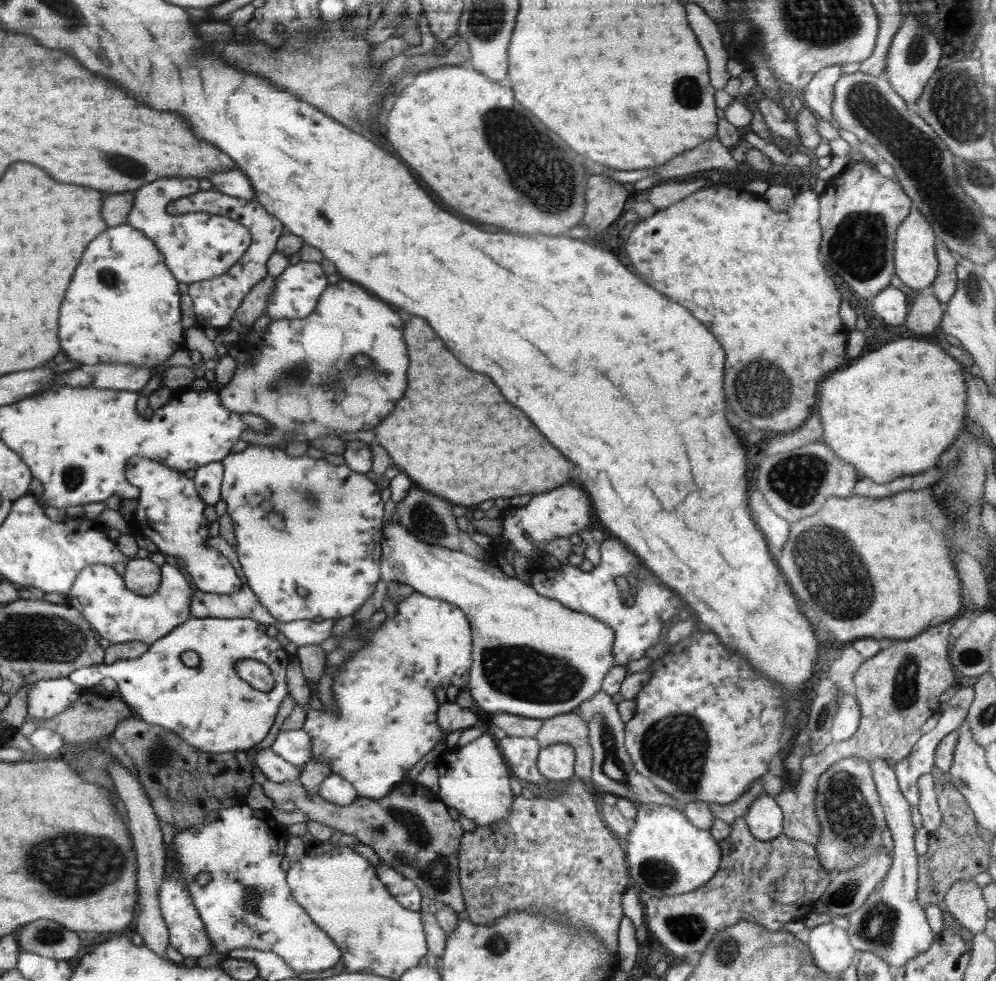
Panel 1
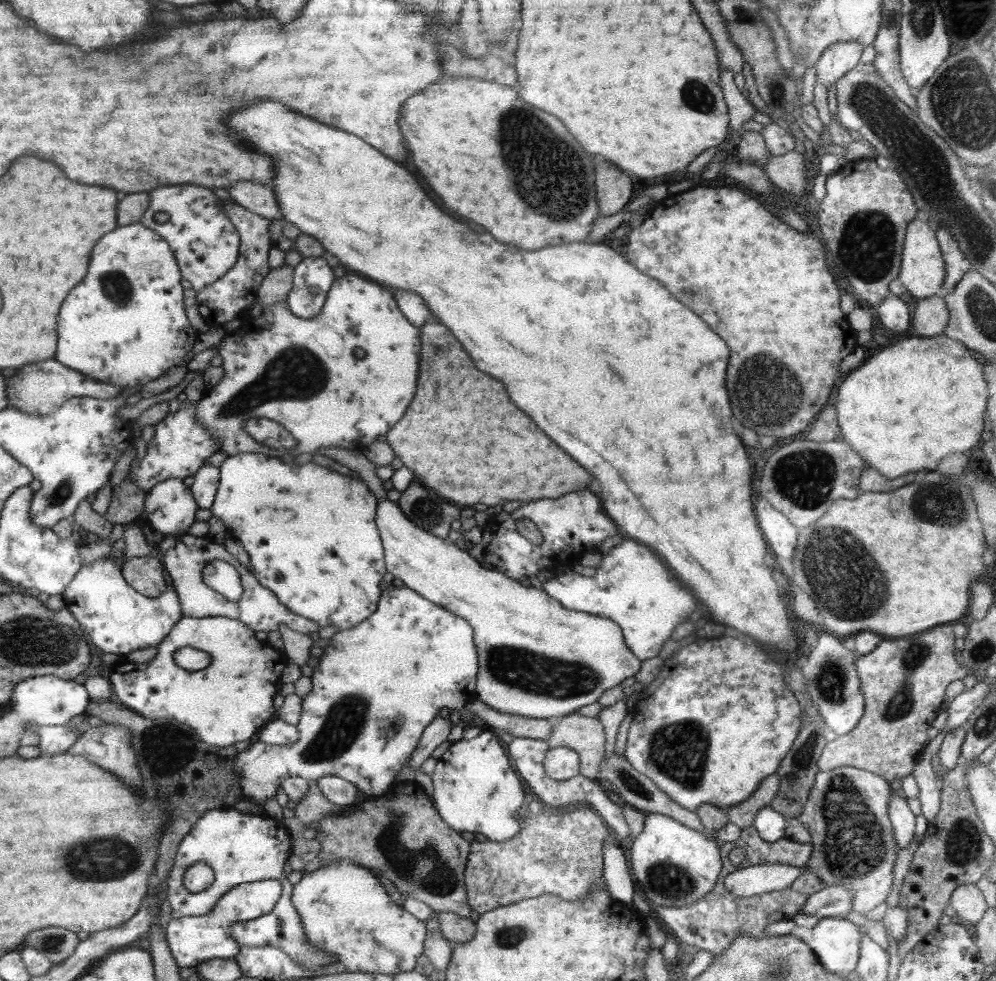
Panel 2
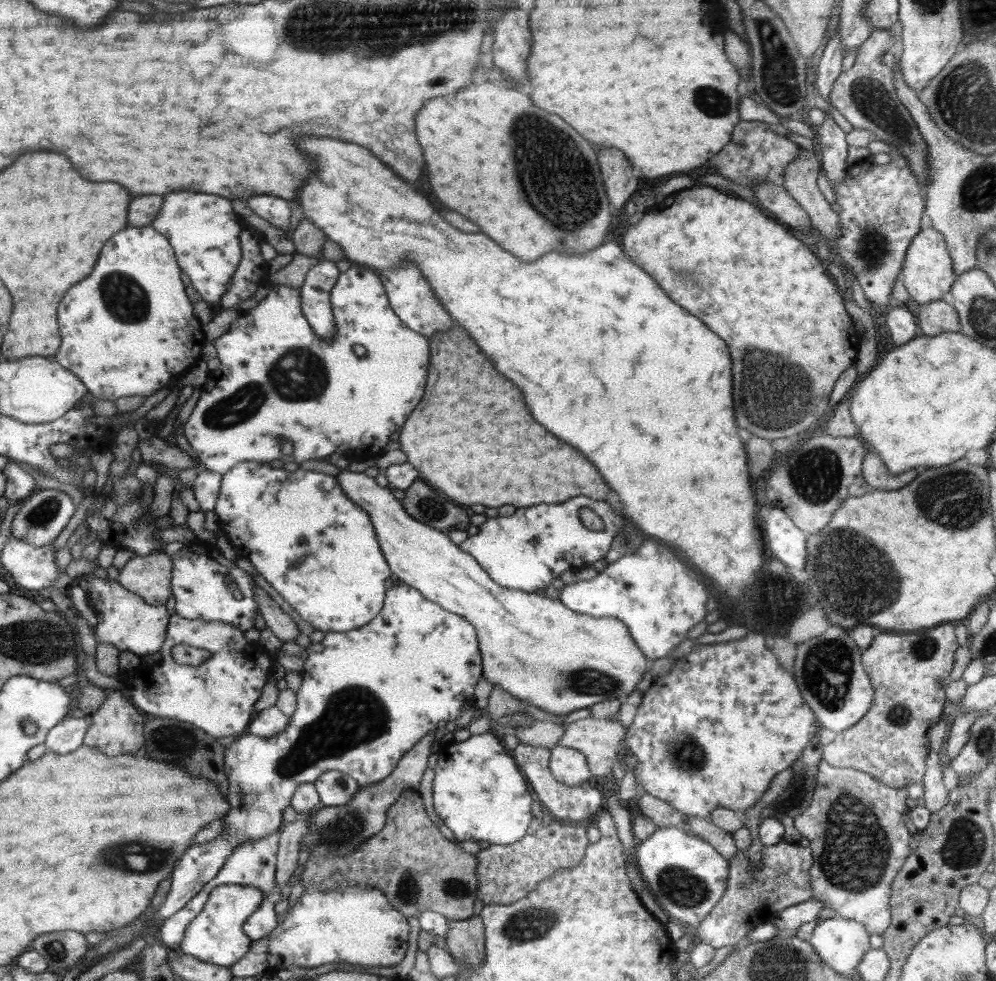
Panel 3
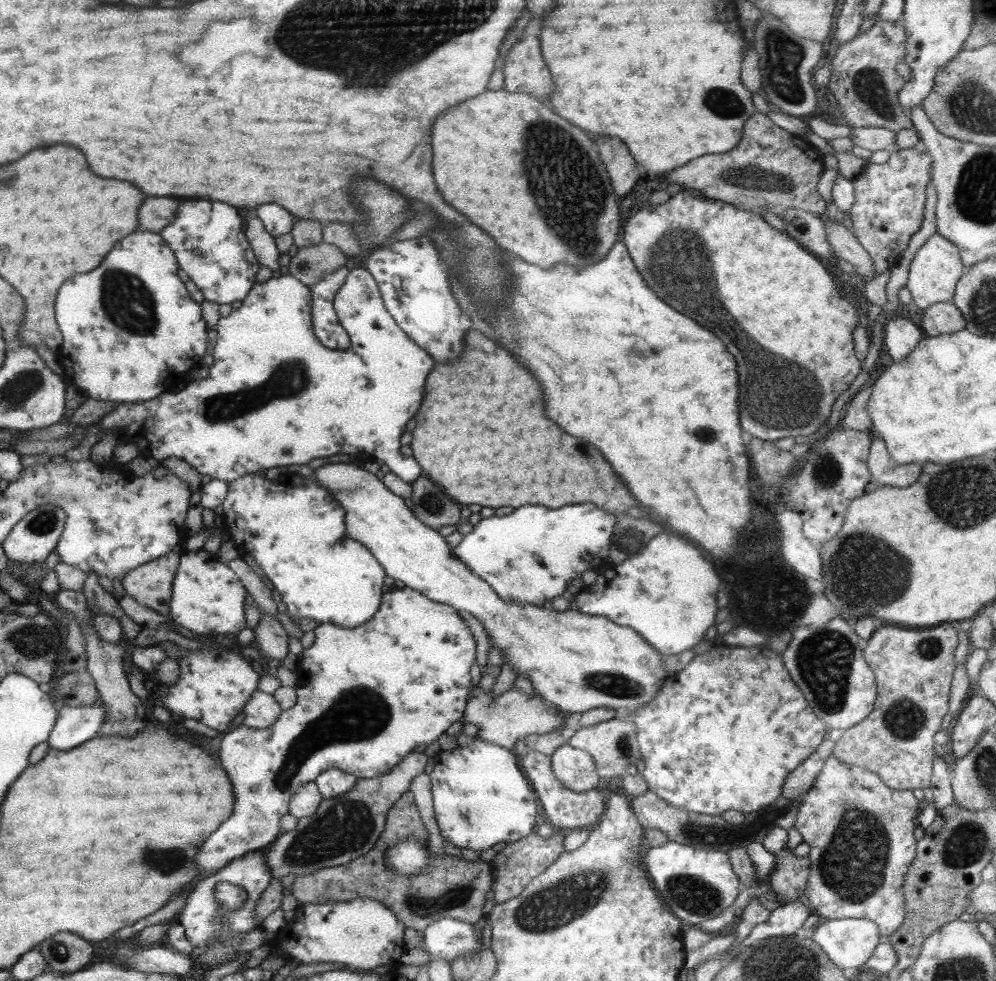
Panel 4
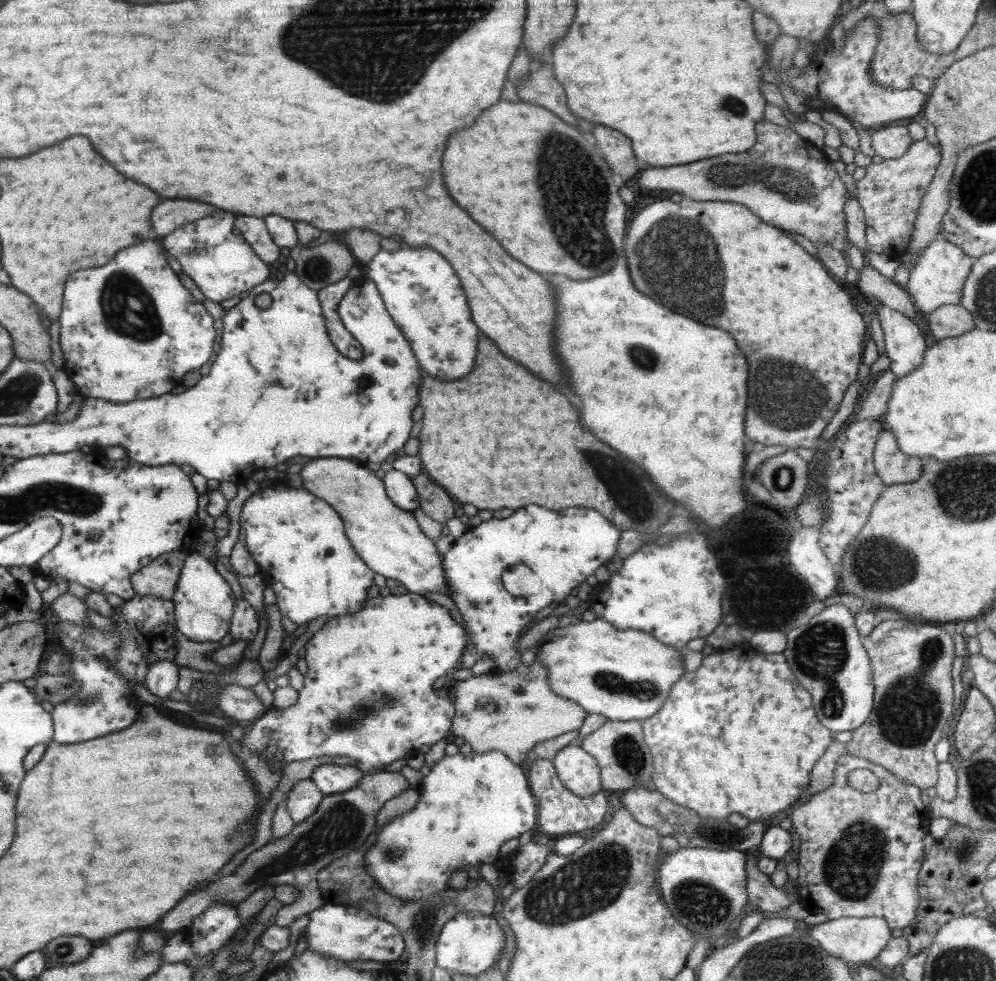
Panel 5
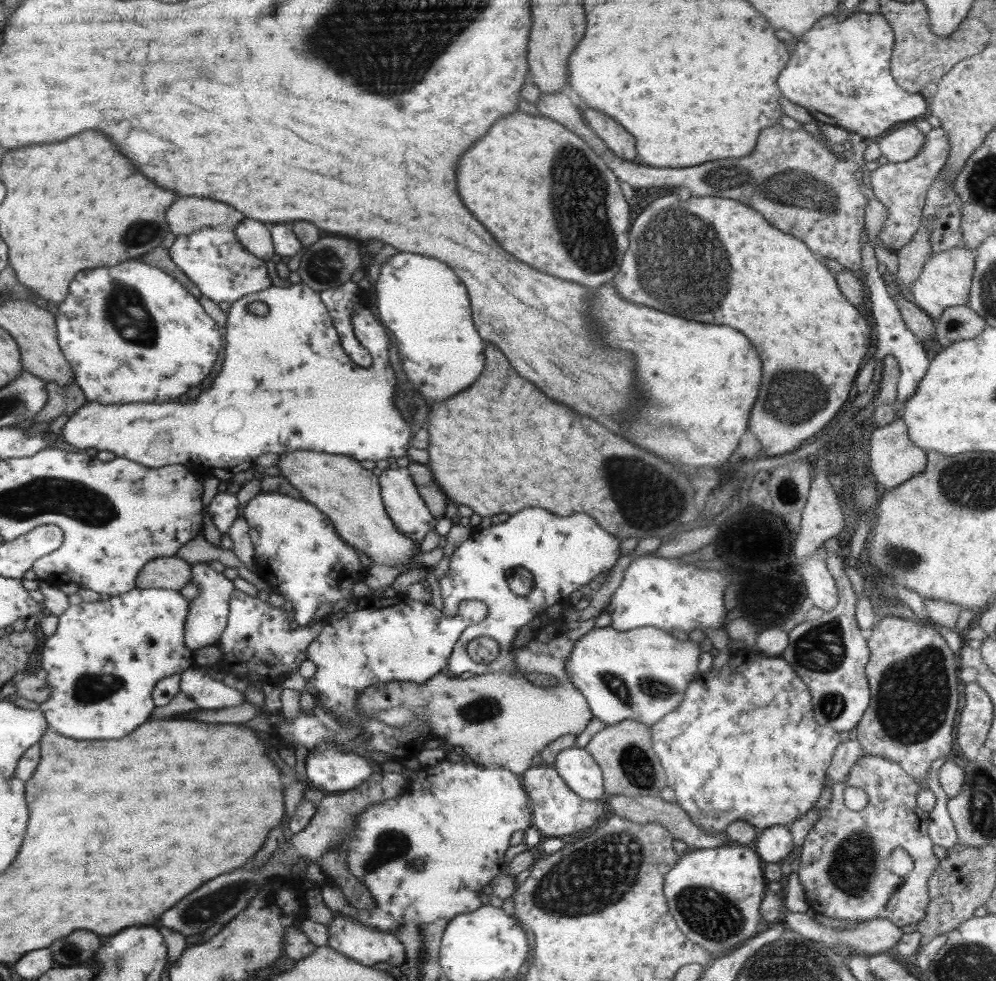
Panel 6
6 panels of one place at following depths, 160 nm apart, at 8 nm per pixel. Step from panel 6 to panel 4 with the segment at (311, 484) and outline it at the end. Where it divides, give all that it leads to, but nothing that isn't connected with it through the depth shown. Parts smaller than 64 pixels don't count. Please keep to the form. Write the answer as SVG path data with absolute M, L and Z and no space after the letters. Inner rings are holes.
M328 464L328 466L322 466L316 470L314 478L318 480L318 484L322 488L329 489L333 494L333 497L338 501L342 501L342 505L345 510L345 525L346 525L346 534L350 538L361 542L373 555L374 558L382 565L382 568L385 570L385 573L394 578L398 585L405 585L408 588L420 591L423 595L426 595L429 600L433 602L438 602L441 604L446 604L452 606L457 612L466 611L470 612L482 626L490 634L491 642L493 642L492 647L500 648L504 654L506 654L506 659L503 662L510 664L518 676L526 676L536 693L542 697L544 703L548 706L554 706L558 710L563 712L586 712L594 708L610 708L618 709L624 708L628 710L629 713L635 713L641 706L644 706L647 702L650 702L656 692L660 690L660 687L663 685L663 680L668 675L667 670L665 669L663 663L663 657L652 645L649 645L643 636L640 636L633 628L629 626L620 626L616 622L612 622L609 618L606 617L593 617L591 614L586 614L580 611L566 610L566 611L554 611L551 606L545 605L543 607L538 607L536 605L520 605L516 601L502 601L502 598L498 596L492 590L492 587L485 581L482 580L477 574L474 574L450 549L448 543L446 543L445 537L438 533L437 529L432 529L430 526L426 526L421 520L416 518L414 511L411 506L407 503L407 500L402 497L390 492L386 485L376 477L376 475L371 474L368 470L362 470L362 468L356 468L352 464Z

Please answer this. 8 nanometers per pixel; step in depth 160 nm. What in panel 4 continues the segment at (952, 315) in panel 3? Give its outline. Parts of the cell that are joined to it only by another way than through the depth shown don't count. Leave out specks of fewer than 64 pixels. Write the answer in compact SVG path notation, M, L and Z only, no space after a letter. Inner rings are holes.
M938 302L925 309L922 330L928 337L954 333L966 329L966 321L953 302Z

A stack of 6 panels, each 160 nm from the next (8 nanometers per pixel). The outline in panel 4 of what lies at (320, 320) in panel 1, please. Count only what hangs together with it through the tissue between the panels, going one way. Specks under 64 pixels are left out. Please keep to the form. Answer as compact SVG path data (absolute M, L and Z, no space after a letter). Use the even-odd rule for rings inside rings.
M355 266L350 270L346 277L346 282L338 289L334 297L334 310L339 318L340 325L348 334L350 340L350 349L344 352L340 350L331 350L322 346L316 339L314 331L312 331L312 315L311 315L311 290L309 286L302 284L300 280L294 278L290 273L281 275L280 277L271 277L270 279L257 283L255 282L241 302L240 308L232 309L228 316L220 317L216 332L218 340L214 348L214 364L210 369L204 370L204 375L199 380L192 380L187 384L184 390L176 392L176 394L163 393L152 402L140 403L120 403L115 406L113 411L105 414L98 422L102 430L117 430L121 432L124 442L134 443L141 452L141 455L150 456L159 462L166 458L178 458L190 464L201 476L208 475L212 479L222 480L230 483L234 482L242 475L259 473L259 471L276 469L276 466L290 466L290 464L308 464L314 458L326 458L326 456L334 456L334 454L348 454L360 460L372 460L373 462L384 463L390 469L390 473L396 474L407 483L413 483L422 474L420 466L414 458L404 458L400 454L400 436L404 432L404 426L408 424L408 420L418 412L422 398L424 398L424 382L428 378L429 372L434 367L434 359L422 350L422 348L414 343L408 335L406 335L396 325L396 321L384 306L382 295L374 280L374 277L365 268Z

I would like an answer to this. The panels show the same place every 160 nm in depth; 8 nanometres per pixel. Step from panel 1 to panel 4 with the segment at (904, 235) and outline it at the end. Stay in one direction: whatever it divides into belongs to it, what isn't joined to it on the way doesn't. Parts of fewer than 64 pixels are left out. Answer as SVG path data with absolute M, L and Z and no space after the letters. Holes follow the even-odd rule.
M937 232L918 249L909 268L906 288L911 292L914 304L926 309L938 302L952 302L955 286L966 267L962 264L958 247Z

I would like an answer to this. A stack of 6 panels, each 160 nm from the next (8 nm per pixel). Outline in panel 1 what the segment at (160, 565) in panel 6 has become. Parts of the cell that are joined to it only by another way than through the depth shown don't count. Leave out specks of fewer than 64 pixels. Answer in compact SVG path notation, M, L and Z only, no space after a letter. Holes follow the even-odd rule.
M149 558L129 559L123 581L134 594L153 595L161 583L161 566Z

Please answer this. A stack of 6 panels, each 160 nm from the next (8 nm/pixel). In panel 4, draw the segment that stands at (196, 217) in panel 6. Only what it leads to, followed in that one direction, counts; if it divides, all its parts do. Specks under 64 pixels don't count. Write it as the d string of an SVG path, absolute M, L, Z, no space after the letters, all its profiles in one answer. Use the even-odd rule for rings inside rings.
M150 196L144 200L138 212L138 222L142 228L159 233L167 224L170 224L178 210L178 202L164 198L164 196Z

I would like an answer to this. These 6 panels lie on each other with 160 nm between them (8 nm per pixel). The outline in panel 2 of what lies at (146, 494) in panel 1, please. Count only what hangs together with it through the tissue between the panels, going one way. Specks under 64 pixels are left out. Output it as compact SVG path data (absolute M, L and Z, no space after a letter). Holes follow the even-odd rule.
M163 479L162 482L152 486L146 494L144 508L146 517L142 518L142 520L160 534L171 536L171 534L176 534L179 530L186 533L190 526L197 521L195 514L198 512L199 506L191 493L190 487L184 485L183 479ZM211 560L202 569L203 581L222 594L230 602L236 602L242 596L244 586L241 585L240 575L229 562Z

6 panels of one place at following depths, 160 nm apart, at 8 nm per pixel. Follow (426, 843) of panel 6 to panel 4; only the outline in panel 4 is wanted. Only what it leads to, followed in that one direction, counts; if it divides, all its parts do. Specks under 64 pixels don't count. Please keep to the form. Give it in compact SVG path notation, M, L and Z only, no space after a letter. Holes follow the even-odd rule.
M476 736L468 747L456 747L451 751L440 751L429 774L433 810L442 837L459 849L473 850L478 853L505 842L512 843L528 837L534 828L536 818L536 794L520 766L520 759L514 751L502 748L492 742L484 742ZM408 838L385 852L385 864L402 877L414 877L428 867L429 856L414 838Z

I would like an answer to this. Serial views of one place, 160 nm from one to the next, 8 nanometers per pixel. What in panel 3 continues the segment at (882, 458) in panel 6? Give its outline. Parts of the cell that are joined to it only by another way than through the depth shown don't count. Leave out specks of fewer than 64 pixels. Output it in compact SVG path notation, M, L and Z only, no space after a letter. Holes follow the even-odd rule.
M872 449L866 453L862 472L864 480L871 486L872 490L898 490L914 481L918 475L915 469L902 474L892 474Z

